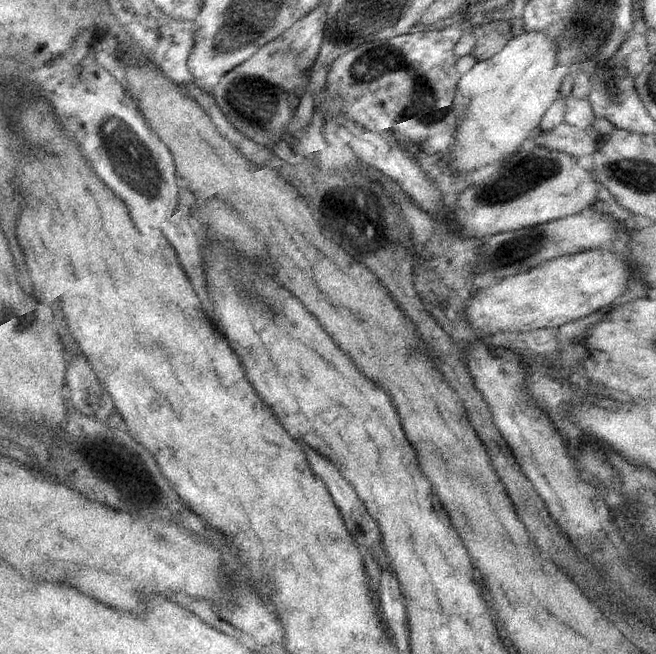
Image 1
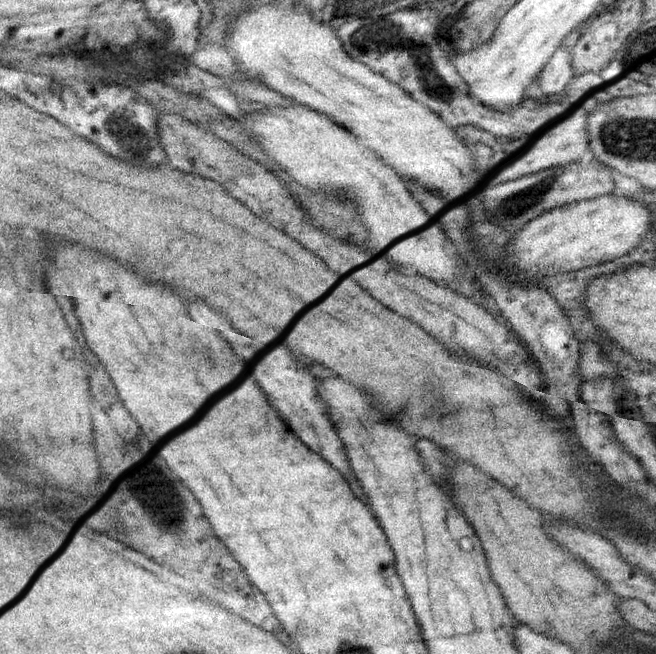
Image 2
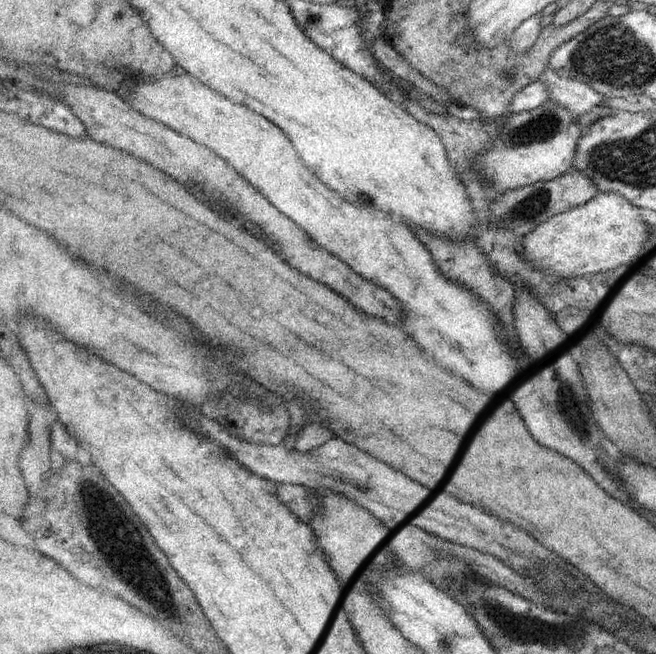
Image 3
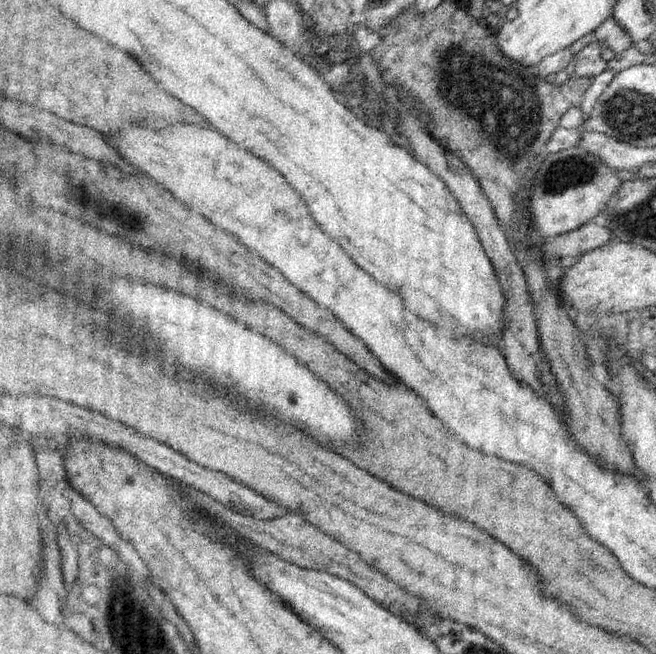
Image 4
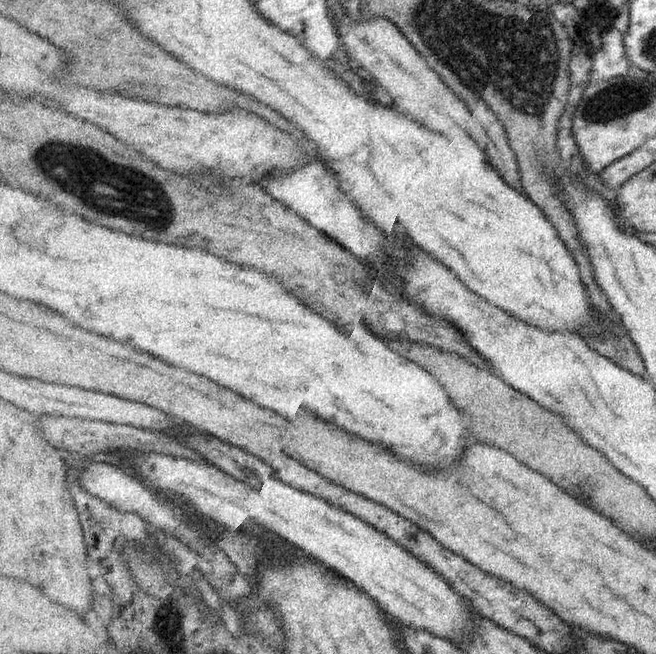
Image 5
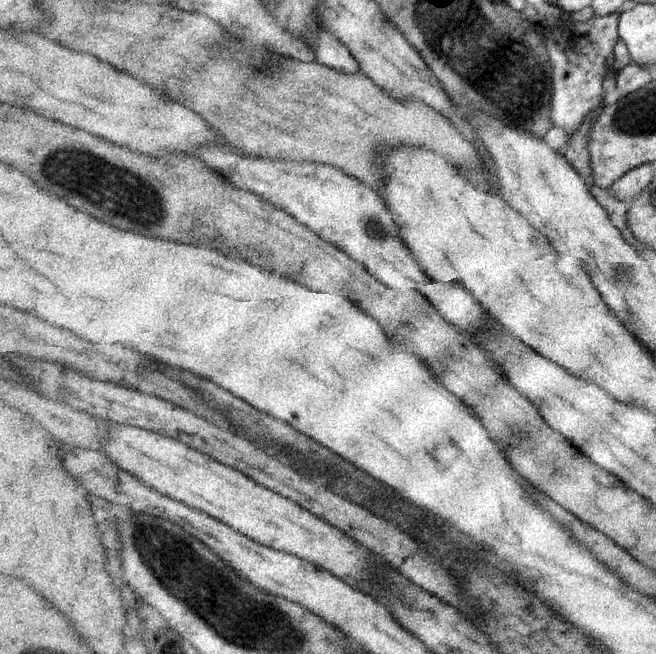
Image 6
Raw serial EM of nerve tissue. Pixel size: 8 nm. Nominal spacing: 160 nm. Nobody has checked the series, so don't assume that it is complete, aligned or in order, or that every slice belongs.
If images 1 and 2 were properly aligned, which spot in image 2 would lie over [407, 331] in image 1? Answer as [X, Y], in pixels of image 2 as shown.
[385, 301]

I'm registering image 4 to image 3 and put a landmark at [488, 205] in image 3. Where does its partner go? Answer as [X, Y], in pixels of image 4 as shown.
[492, 255]

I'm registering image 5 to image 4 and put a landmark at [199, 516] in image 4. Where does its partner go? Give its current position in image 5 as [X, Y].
[231, 488]

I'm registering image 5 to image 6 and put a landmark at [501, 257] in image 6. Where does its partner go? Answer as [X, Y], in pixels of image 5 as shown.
[504, 234]

